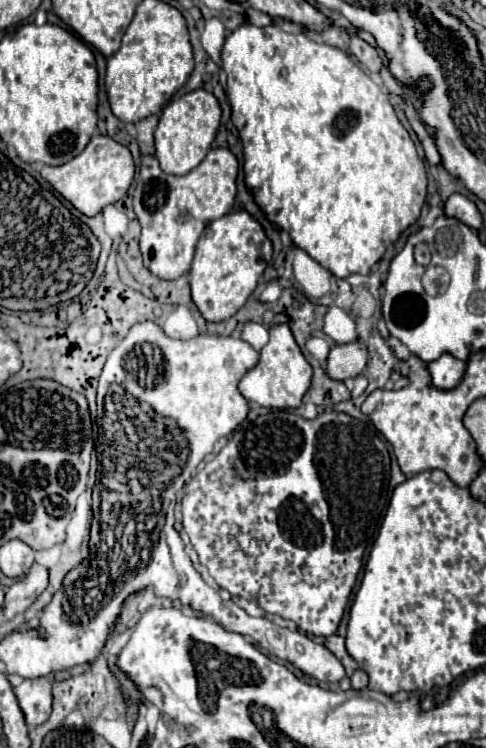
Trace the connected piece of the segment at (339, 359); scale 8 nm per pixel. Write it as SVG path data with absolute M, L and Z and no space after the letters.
M354 340L348 344L334 346L326 360L326 374L332 380L348 380L362 374L368 364L368 350L362 342Z

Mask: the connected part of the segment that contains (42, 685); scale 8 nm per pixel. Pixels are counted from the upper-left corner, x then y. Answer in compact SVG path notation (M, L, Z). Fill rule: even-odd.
M48 678L24 680L20 686L14 686L18 704L28 726L44 724L52 714L52 682Z

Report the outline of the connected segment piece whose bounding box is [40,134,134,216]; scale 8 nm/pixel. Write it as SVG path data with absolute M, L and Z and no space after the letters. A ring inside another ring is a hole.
M94 136L82 154L62 166L44 166L42 178L48 180L56 192L60 192L76 210L84 216L96 216L108 204L116 204L126 196L134 178L134 160L126 146L118 144L110 136Z

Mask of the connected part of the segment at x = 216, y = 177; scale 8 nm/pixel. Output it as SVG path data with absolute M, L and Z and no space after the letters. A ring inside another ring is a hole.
M212 148L206 154L206 158L186 176L166 174L160 170L158 160L154 156L142 156L142 164L140 164L140 172L136 178L136 188L134 188L134 212L142 226L142 236L140 236L142 260L144 260L144 266L154 276L158 276L162 280L176 280L190 270L190 264L194 258L194 248L196 248L196 242L198 242L202 230L210 222L218 220L220 216L224 216L232 210L232 204L236 198L236 176L238 176L238 160L226 148Z

